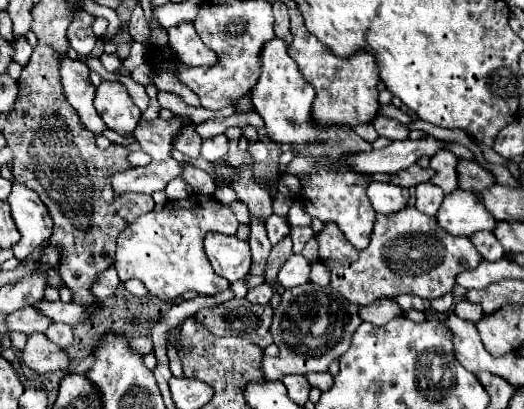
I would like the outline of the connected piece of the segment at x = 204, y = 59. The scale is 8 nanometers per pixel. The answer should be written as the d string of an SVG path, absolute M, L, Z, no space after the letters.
M183 22L177 28L169 28L169 48L185 66L215 66L219 58L207 48L191 22Z

